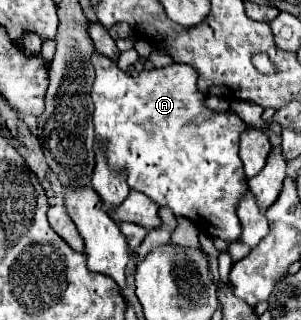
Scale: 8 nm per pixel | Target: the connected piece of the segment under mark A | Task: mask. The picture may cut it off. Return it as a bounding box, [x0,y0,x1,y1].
[93,54,247,242]

